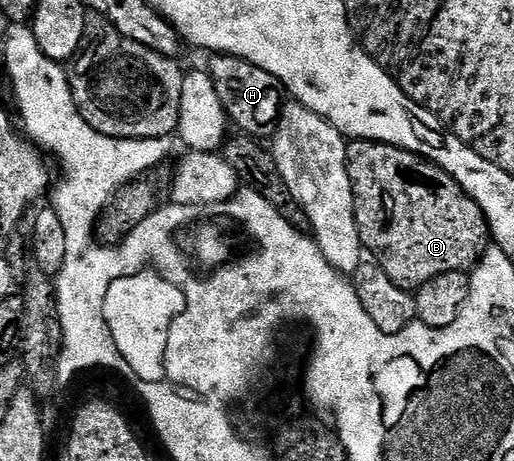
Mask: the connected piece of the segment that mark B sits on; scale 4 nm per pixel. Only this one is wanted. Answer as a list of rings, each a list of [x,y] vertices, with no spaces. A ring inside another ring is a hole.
[[[354,140],[346,147],[346,167],[348,168],[348,176],[352,184],[354,215],[356,216],[356,224],[358,225],[362,245],[365,249],[373,252],[376,260],[384,268],[384,272],[388,272],[390,279],[401,290],[417,291],[419,286],[428,284],[428,280],[436,280],[436,276],[440,276],[444,272],[452,272],[453,270],[463,272],[473,271],[474,267],[478,265],[478,262],[481,261],[488,247],[492,245],[490,225],[486,223],[484,212],[478,207],[474,197],[471,194],[467,194],[463,186],[447,170],[442,170],[439,166],[435,166],[434,163],[426,161],[419,154],[414,154],[411,150],[401,150],[398,146],[389,146],[387,142]]]

